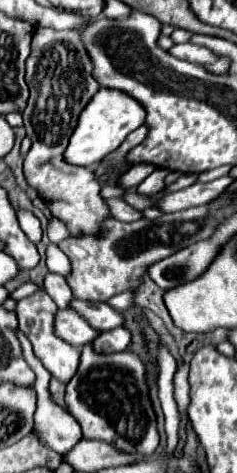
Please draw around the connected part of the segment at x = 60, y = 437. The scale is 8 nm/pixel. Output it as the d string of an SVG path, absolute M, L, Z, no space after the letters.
M16 329L16 335L18 335L18 341L20 341L20 345L22 345L22 351L24 351L24 357L26 357L26 363L32 367L32 371L36 373L36 383L34 383L34 391L36 391L36 395L38 395L38 409L36 409L36 425L34 425L34 433L36 433L36 437L38 437L38 441L42 443L42 445L48 445L50 449L54 449L56 453L60 453L60 455L64 455L70 447L74 447L80 439L82 439L82 429L80 429L80 425L78 425L78 421L68 413L68 411L64 411L62 407L58 407L52 399L50 399L50 391L48 391L48 385L50 385L50 379L52 379L52 375L44 369L44 365L34 357L34 351L32 351L32 345L30 345L30 341L28 341L28 337L20 331L20 329Z

